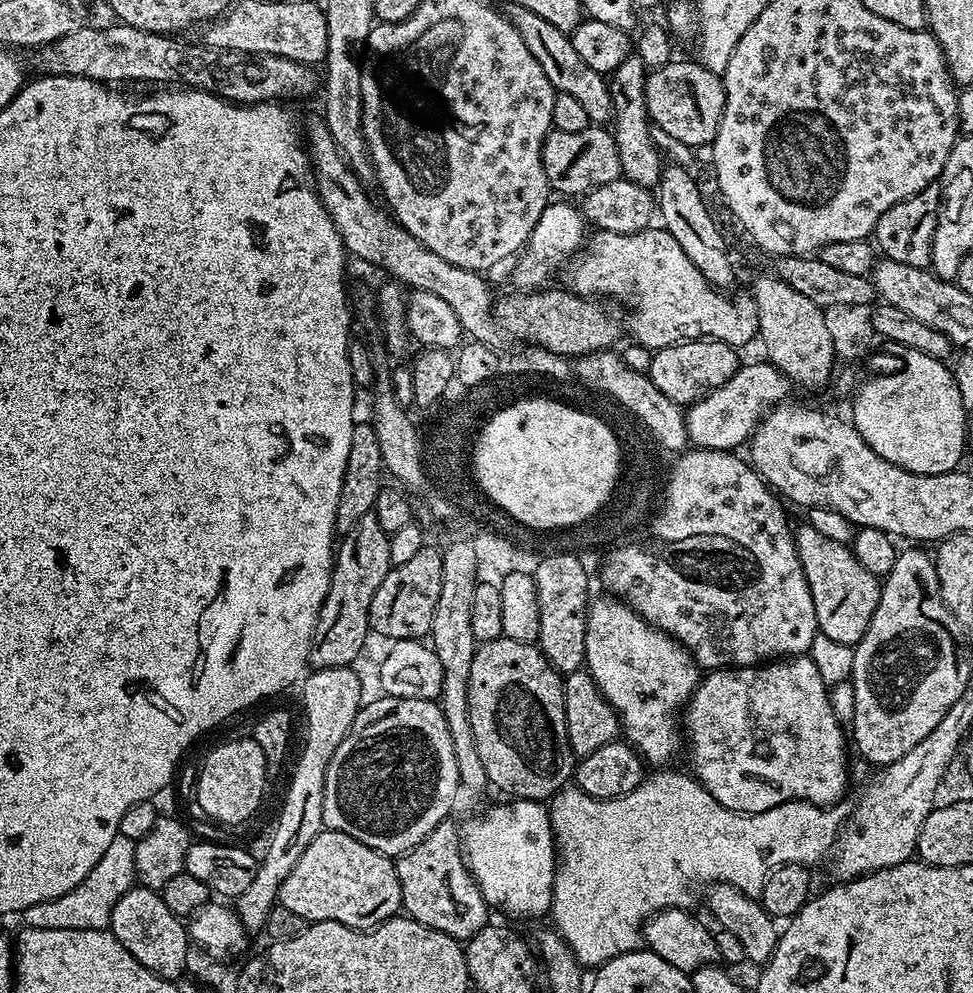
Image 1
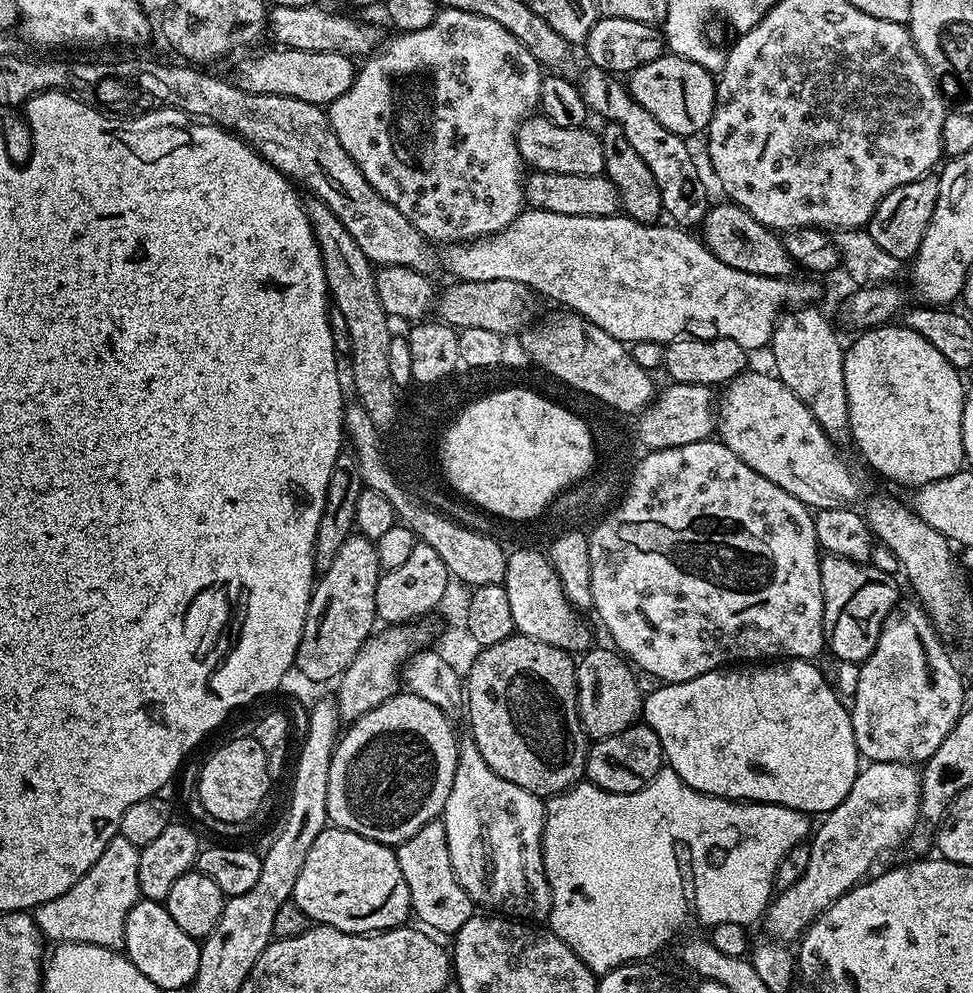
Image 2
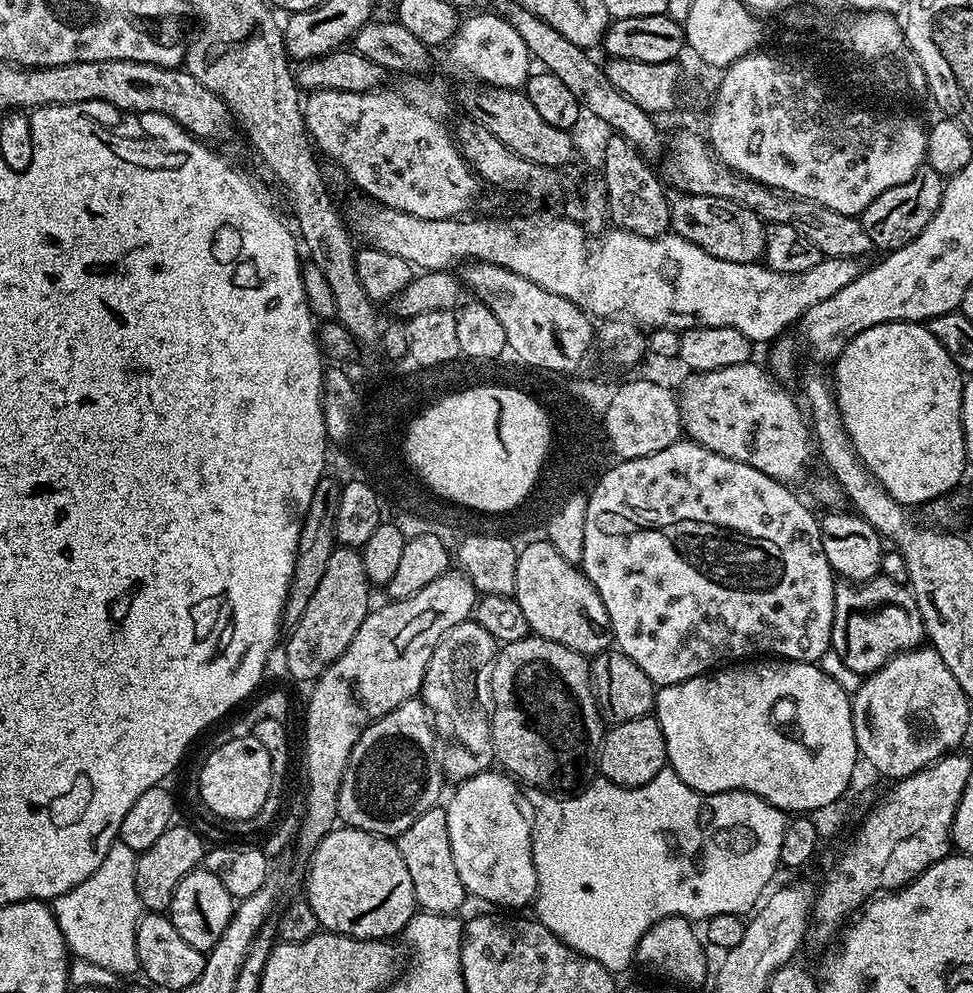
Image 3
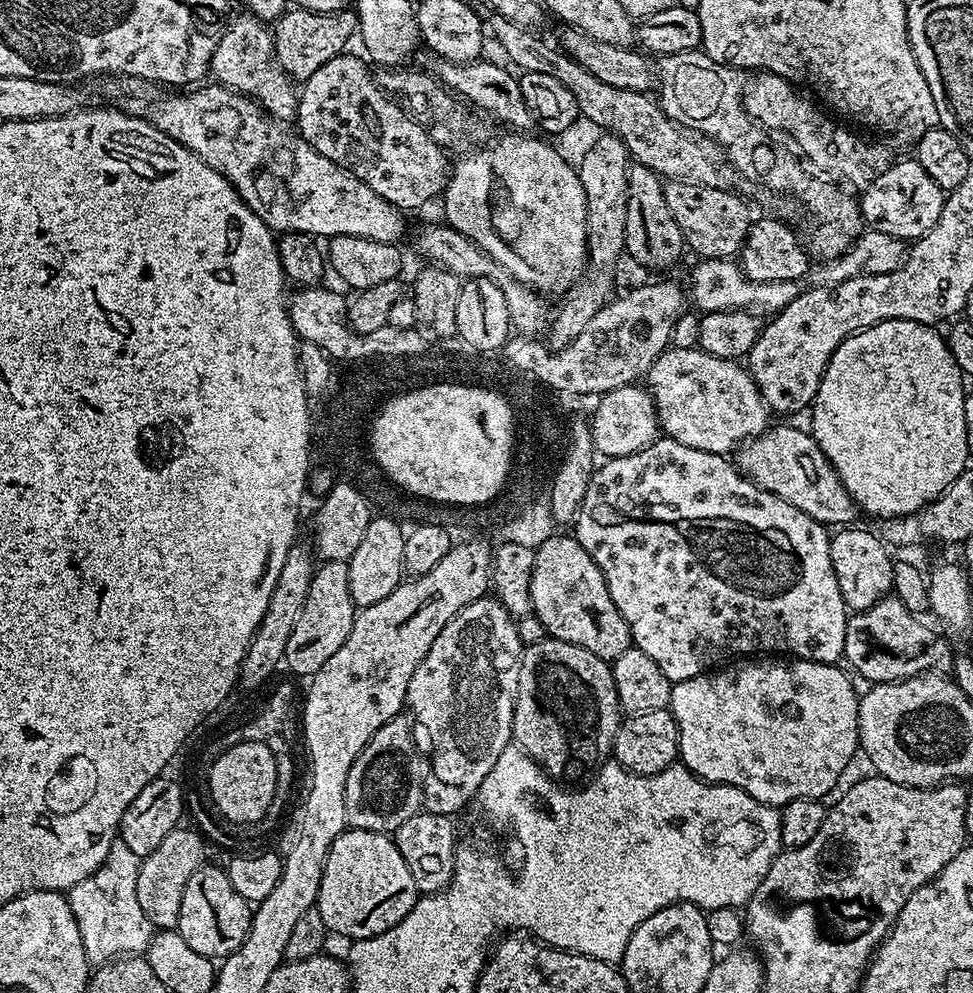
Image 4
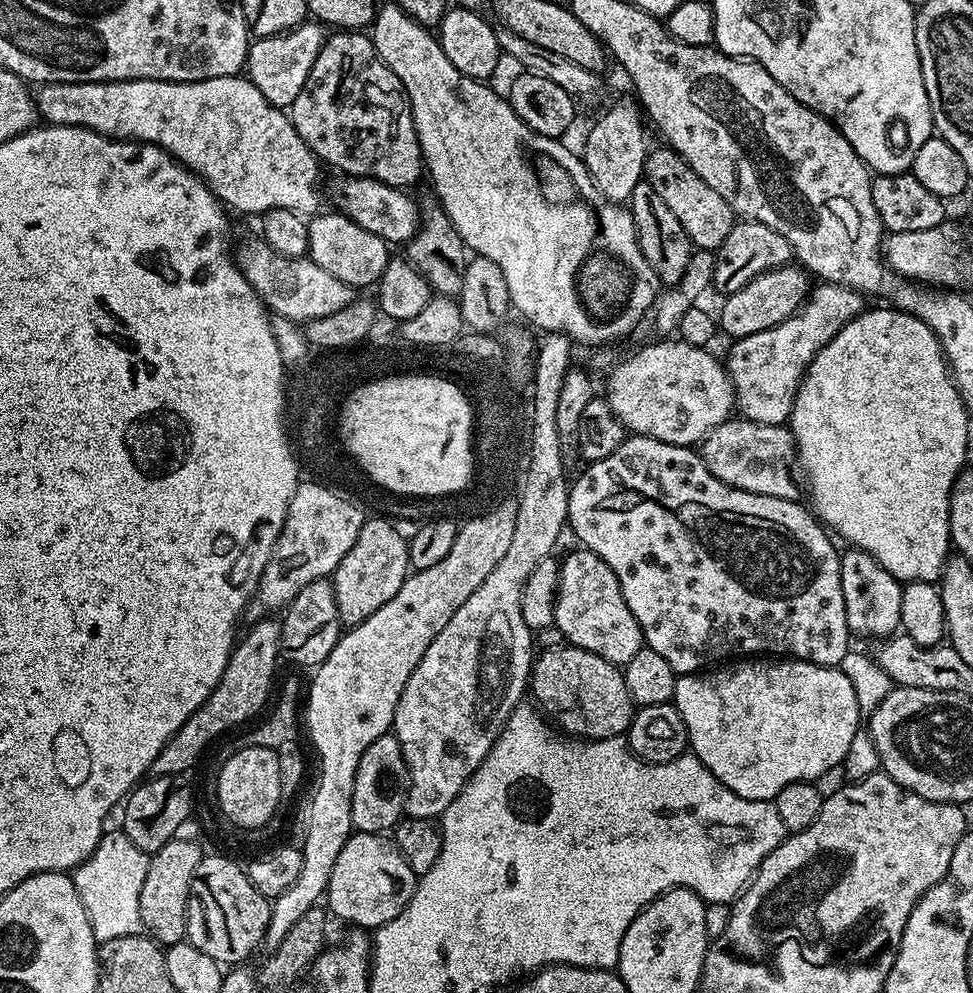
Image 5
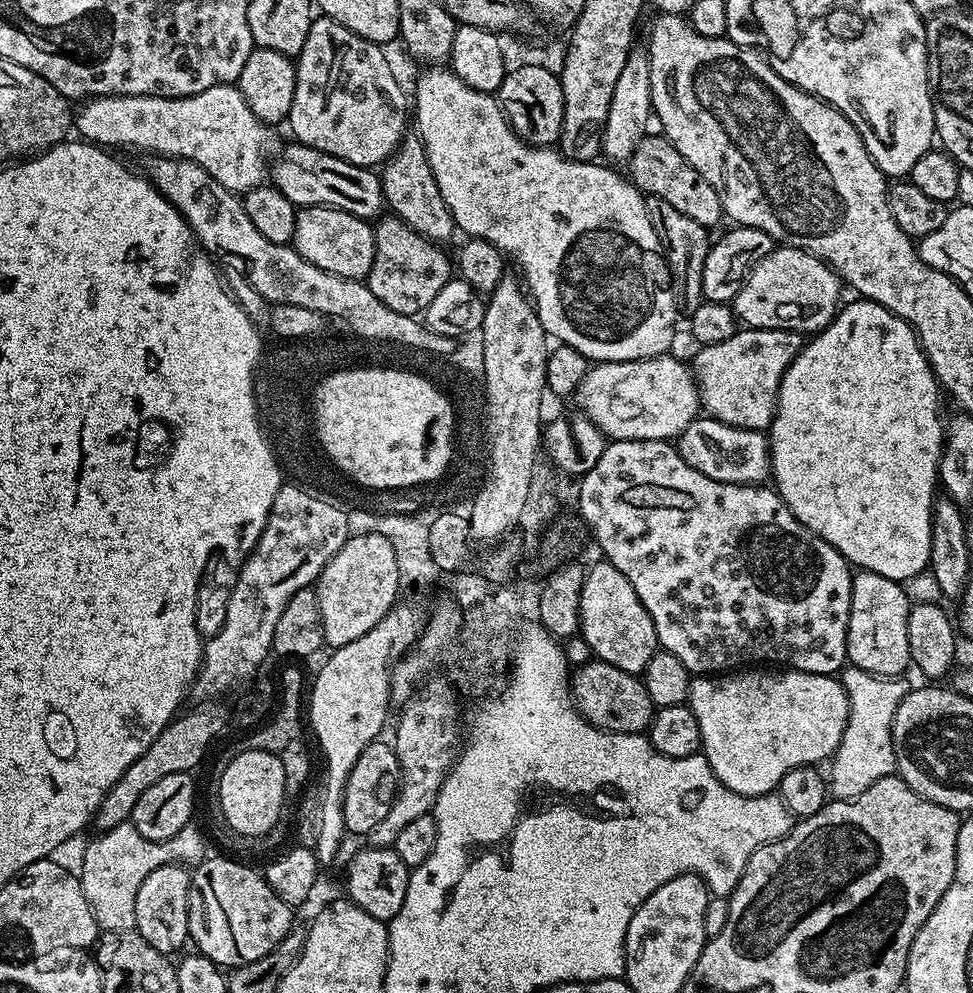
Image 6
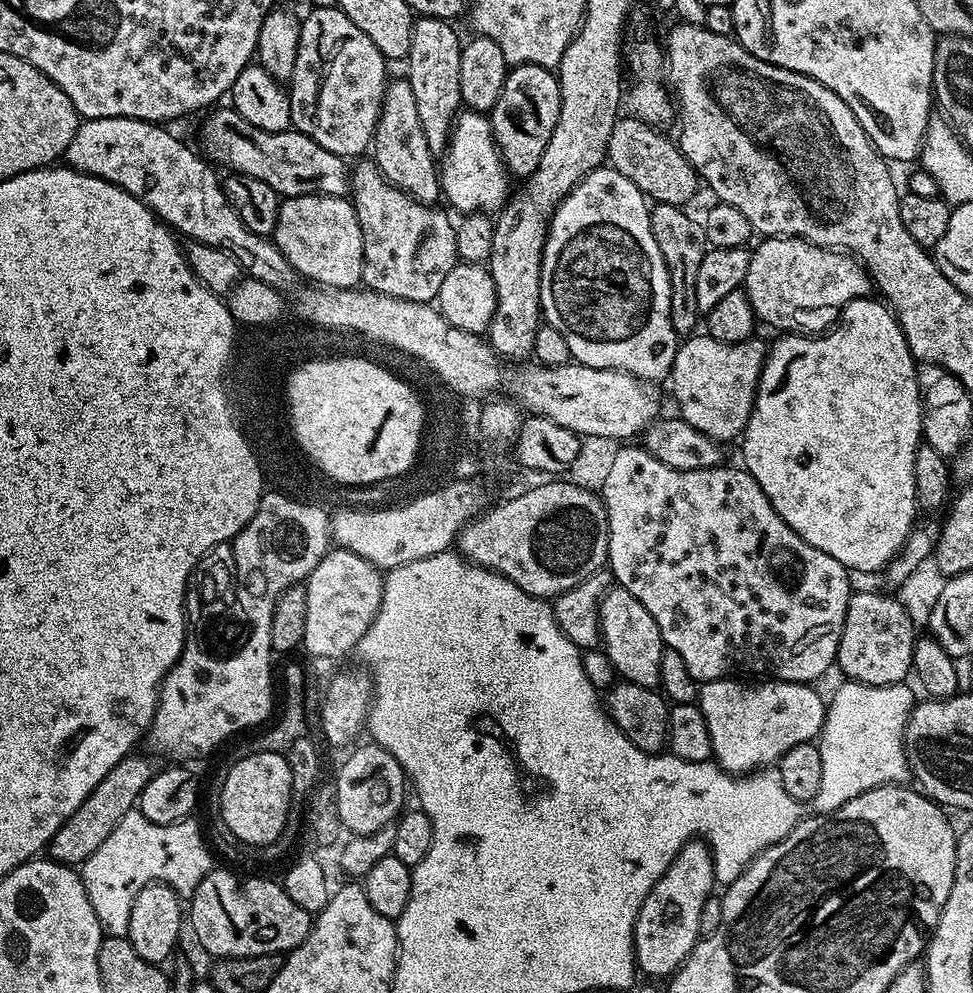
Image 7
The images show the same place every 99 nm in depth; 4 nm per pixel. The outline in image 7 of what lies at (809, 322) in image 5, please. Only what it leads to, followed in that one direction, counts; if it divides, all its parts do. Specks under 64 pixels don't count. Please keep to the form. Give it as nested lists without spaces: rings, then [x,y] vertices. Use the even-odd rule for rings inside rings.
[[[693,334],[677,347],[676,357],[672,363],[670,385],[676,395],[676,404],[680,407],[679,419],[686,421],[694,430],[706,434],[711,440],[727,442],[741,435],[752,413],[756,387],[764,369],[764,359],[768,357],[769,345],[759,338],[727,344],[718,342],[707,334]]]

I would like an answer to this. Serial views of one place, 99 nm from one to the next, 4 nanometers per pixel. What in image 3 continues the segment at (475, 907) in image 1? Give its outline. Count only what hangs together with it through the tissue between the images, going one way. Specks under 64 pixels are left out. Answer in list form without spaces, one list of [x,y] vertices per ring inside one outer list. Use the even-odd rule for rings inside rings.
[[[437,806],[426,810],[426,814],[418,814],[418,819],[411,826],[406,826],[406,830],[402,830],[395,841],[402,854],[402,862],[406,862],[410,882],[414,882],[417,905],[423,911],[439,916],[459,913],[458,910],[466,899],[466,891],[458,876],[457,867],[454,866],[446,808]]]

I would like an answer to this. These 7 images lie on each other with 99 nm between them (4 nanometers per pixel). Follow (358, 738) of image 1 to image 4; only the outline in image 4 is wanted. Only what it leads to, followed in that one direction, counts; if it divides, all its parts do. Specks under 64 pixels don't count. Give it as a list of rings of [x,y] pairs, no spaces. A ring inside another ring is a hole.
[[[397,718],[386,722],[374,738],[358,754],[354,766],[350,766],[350,774],[346,778],[346,818],[349,825],[371,832],[395,833],[406,818],[421,811],[424,802],[424,777],[426,775],[426,757],[418,750],[416,740],[412,736],[412,724],[407,719]]]

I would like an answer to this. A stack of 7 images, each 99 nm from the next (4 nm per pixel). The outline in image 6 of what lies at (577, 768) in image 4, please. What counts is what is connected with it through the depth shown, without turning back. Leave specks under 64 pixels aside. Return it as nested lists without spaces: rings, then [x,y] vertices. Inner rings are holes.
[[[592,658],[571,673],[570,695],[581,716],[604,732],[640,734],[652,723],[654,706],[650,702],[650,694],[646,694],[643,679],[601,660]]]

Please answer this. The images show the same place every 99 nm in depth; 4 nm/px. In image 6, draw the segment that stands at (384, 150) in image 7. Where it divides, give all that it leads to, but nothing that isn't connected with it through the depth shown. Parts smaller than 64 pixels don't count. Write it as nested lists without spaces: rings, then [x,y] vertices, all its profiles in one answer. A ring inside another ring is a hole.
[[[405,135],[403,143],[396,149],[391,159],[383,165],[380,177],[387,207],[407,222],[415,232],[433,242],[445,242],[444,240],[455,234],[453,216],[449,212],[449,207],[446,206],[445,199],[442,198],[438,182],[434,180],[424,143],[419,135]]]

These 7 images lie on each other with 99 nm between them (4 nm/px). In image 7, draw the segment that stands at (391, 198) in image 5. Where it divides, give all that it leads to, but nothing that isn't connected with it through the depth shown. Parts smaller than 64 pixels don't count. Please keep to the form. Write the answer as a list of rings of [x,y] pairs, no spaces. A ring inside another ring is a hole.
[[[213,107],[207,113],[208,121],[204,124],[202,152],[209,161],[217,165],[225,164],[232,168],[228,170],[241,176],[258,178],[284,198],[306,194],[342,197],[349,195],[350,168],[349,165],[344,165],[347,164],[345,157],[318,146],[318,142],[301,132],[267,132],[246,122],[246,118],[238,115],[235,108],[220,107]]]

